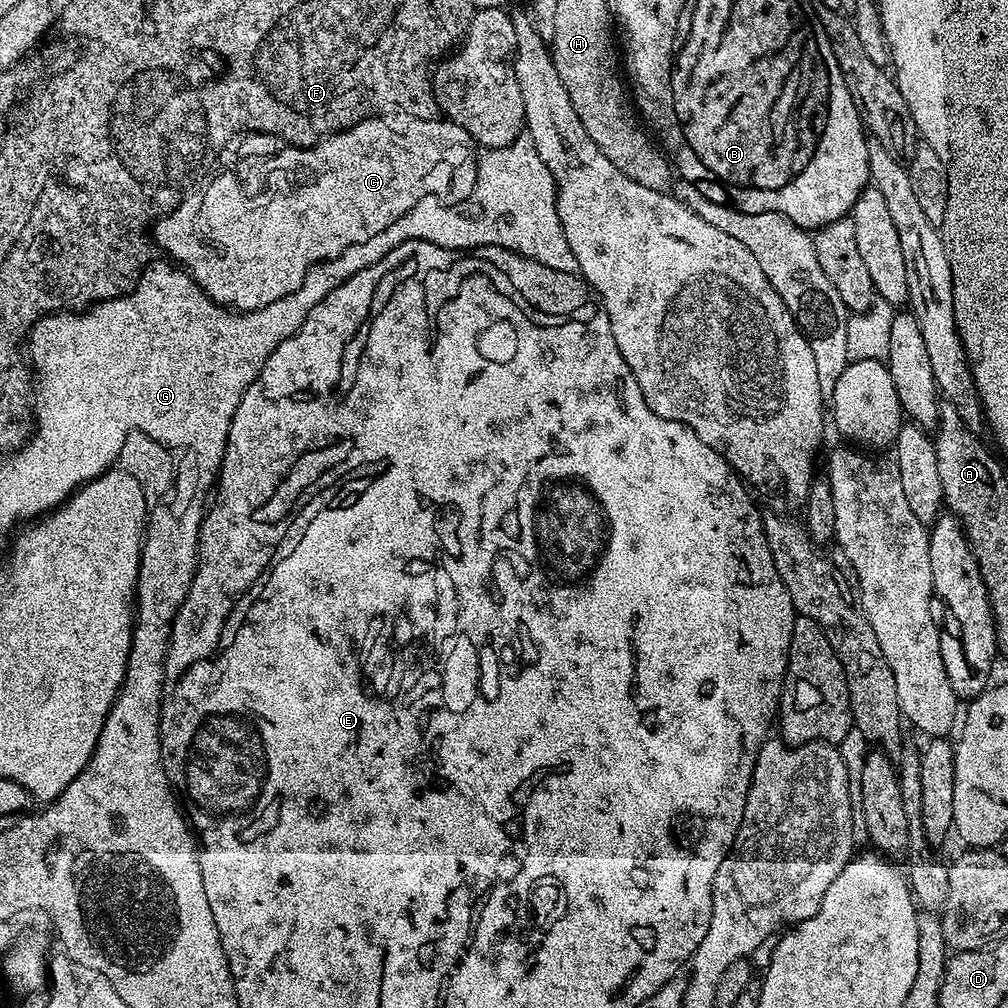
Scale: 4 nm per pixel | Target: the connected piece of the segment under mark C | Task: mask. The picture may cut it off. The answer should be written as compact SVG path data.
M369 118L358 122L353 128L345 128L343 132L333 132L332 135L323 137L318 144L281 147L282 150L277 156L268 156L265 160L256 160L253 164L246 165L244 176L239 176L236 172L224 172L221 176L216 177L213 175L207 181L207 183L209 182L208 189L200 196L200 209L196 212L196 228L204 240L195 240L192 237L192 204L191 199L185 198L171 212L155 221L155 243L158 245L159 251L161 248L162 251L169 252L169 254L164 254L171 257L177 265L182 266L183 271L196 281L197 286L214 303L238 312L253 312L270 306L270 302L278 302L278 298L300 288L306 274L315 264L321 264L324 260L342 254L342 250L346 250L350 246L366 242L366 238L374 238L374 234L382 234L382 230L386 230L386 226L390 226L390 222L398 222L398 218L402 218L402 214L406 214L406 210L413 208L422 198L437 196L445 204L461 204L465 198L472 195L478 175L478 145L472 135L466 130L462 130L462 126L458 126L453 120L439 119L416 120L413 124L406 125L401 132L392 132L391 126L383 124L380 118Z

